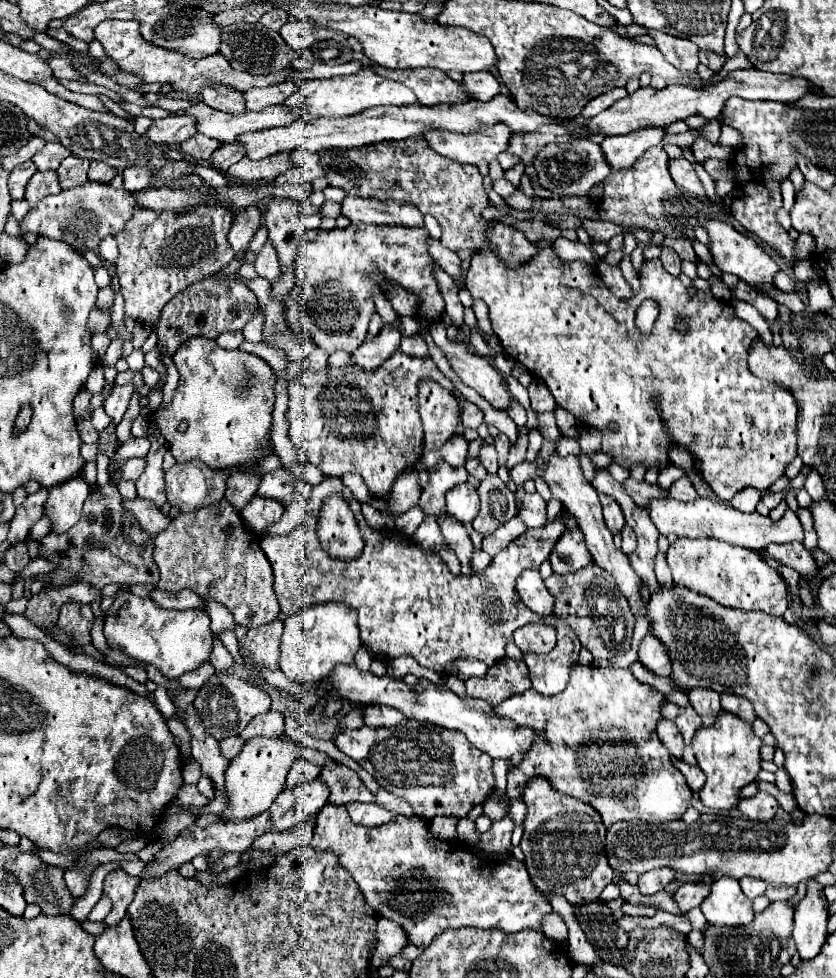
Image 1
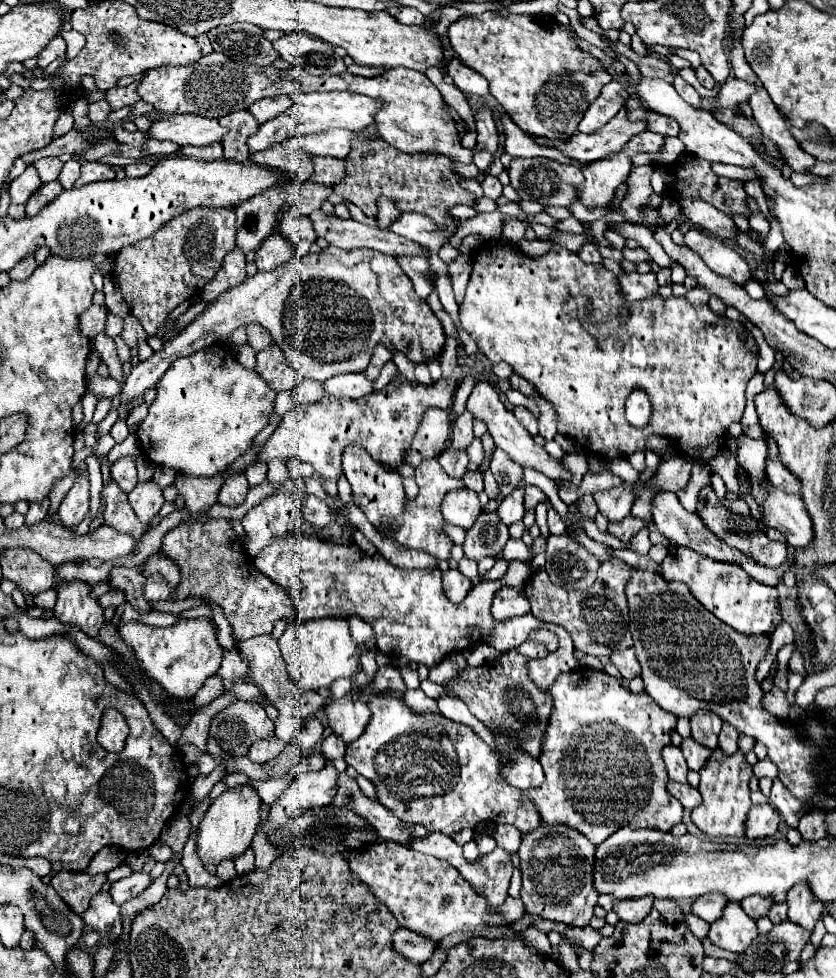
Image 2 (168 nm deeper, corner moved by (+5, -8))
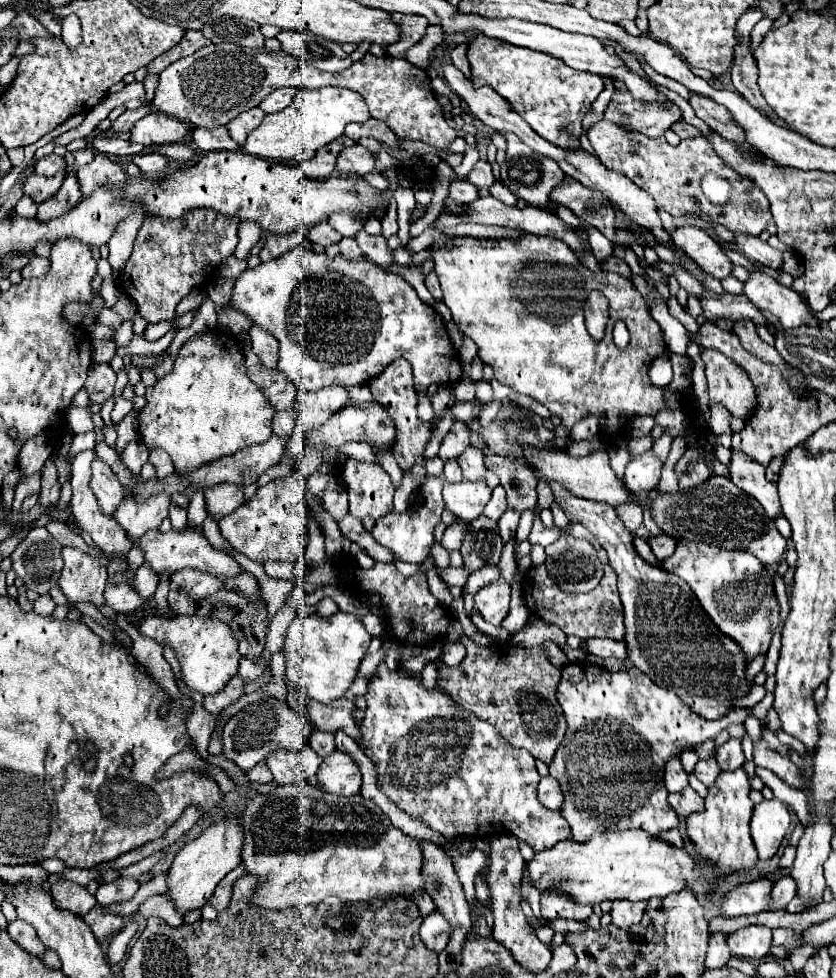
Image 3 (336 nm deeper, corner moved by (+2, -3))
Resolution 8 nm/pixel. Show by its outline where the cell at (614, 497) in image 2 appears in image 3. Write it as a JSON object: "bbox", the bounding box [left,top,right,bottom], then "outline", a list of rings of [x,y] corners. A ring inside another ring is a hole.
{"bbox":[624,451,662,495],"outline":[[[652,451],[634,457],[626,467],[626,475],[624,475],[626,487],[630,487],[634,495],[646,495],[646,491],[658,485],[660,469],[662,469],[662,461]]]}

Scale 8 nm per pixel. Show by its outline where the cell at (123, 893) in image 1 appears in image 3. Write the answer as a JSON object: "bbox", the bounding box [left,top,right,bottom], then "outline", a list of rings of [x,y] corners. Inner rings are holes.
{"bbox":[82,905,124,943],"outline":[[[100,905],[94,907],[94,911],[90,911],[88,915],[84,915],[82,919],[90,925],[90,929],[92,929],[94,937],[98,939],[98,943],[106,943],[112,935],[116,935],[124,927],[124,919],[122,917],[108,913]]]}

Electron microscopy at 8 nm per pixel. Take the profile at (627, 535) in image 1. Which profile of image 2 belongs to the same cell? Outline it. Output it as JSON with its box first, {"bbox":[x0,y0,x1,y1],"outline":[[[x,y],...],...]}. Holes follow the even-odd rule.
{"bbox":[609,516,645,542],"outline":[[[627,516],[619,524],[609,524],[609,534],[613,534],[615,538],[619,538],[621,542],[629,542],[643,526],[645,526],[645,522],[641,518]]]}

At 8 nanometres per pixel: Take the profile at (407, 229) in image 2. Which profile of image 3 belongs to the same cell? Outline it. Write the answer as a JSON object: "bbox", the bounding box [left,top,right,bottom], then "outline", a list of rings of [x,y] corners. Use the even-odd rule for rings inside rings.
{"bbox":[434,197,592,257],"outline":[[[484,197],[484,199],[476,199],[474,201],[474,215],[470,219],[450,219],[450,215],[440,215],[434,225],[444,225],[444,227],[454,227],[454,225],[460,225],[460,223],[484,223],[484,225],[500,225],[500,227],[510,227],[510,229],[518,229],[518,231],[524,231],[524,233],[532,233],[532,235],[548,235],[548,237],[558,237],[562,239],[564,243],[568,243],[572,247],[572,251],[582,257],[582,253],[588,253],[592,251],[590,249],[590,243],[588,241],[582,241],[578,237],[578,233],[566,225],[558,215],[554,215],[552,211],[546,211],[542,207],[534,207],[534,205],[526,205],[524,209],[518,209],[516,205],[510,207],[510,205],[504,205],[500,199],[496,197]]]}

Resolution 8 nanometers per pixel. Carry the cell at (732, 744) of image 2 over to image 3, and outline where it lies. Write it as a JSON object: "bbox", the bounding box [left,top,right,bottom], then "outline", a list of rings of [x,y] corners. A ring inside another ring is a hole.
{"bbox":[716,739,744,771],"outline":[[[730,739],[722,747],[716,749],[716,761],[722,771],[734,771],[742,767],[744,763],[744,753],[740,747],[740,739]]]}

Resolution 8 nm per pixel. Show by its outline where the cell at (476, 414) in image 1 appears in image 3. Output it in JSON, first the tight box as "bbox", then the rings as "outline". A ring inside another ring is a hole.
{"bbox":[442,423,470,459],"outline":[[[454,423],[452,429],[448,431],[448,435],[444,437],[442,453],[446,455],[446,459],[454,459],[468,445],[470,445],[470,431],[466,431],[466,423]]]}

